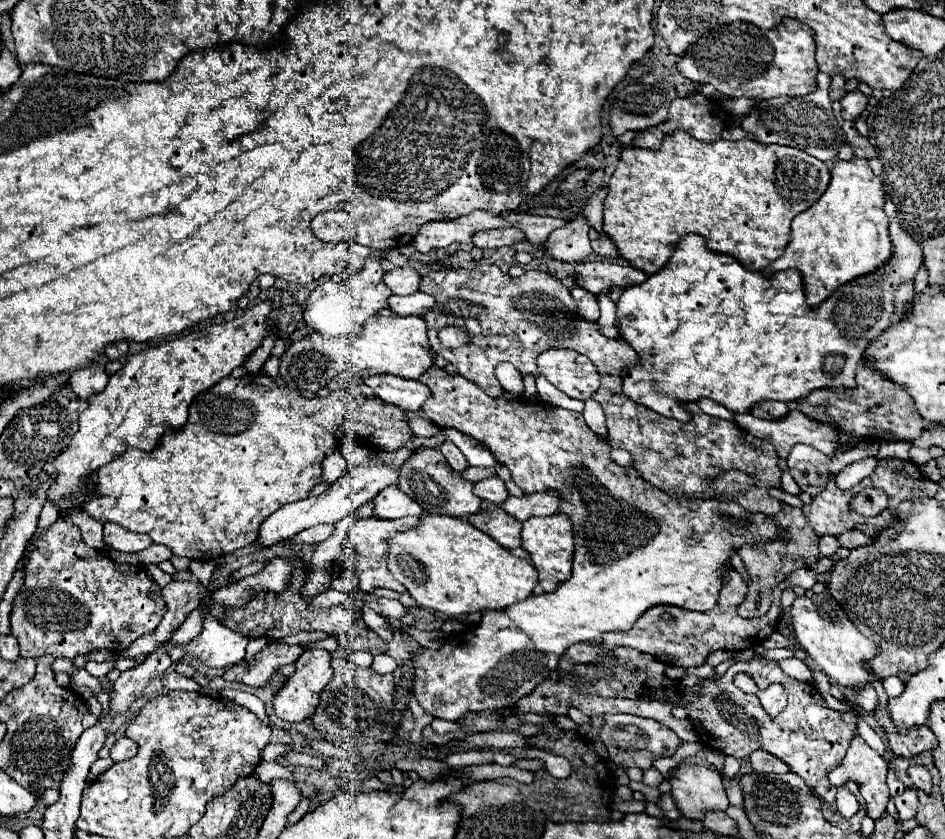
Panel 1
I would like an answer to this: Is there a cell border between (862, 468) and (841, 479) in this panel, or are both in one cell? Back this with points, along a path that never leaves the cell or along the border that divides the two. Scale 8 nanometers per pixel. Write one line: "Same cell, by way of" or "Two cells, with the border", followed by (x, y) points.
Same cell, by way of (851, 478)

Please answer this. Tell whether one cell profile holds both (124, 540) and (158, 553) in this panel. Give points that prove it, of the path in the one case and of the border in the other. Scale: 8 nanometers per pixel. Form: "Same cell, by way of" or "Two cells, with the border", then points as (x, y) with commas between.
Two cells, with the border (107, 545), (116, 551), (124, 553), (138, 553), (142, 550), (146, 550), (146, 548), (149, 548), (153, 543)

